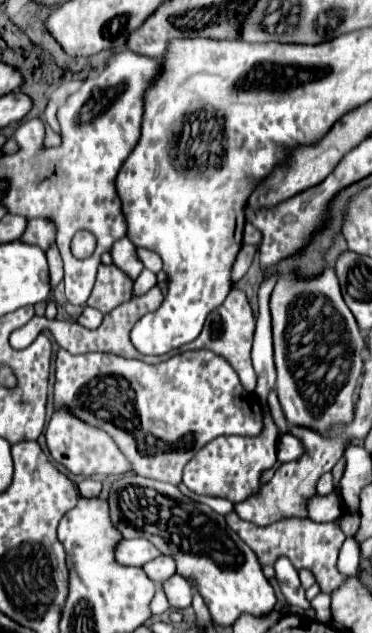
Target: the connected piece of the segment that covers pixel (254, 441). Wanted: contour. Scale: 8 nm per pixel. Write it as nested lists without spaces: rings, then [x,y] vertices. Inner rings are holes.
[[[263,407],[263,416],[266,418],[266,428],[262,436],[220,436],[202,448],[190,464],[184,468],[184,484],[196,492],[206,496],[222,496],[232,504],[242,502],[246,496],[252,496],[260,488],[260,472],[272,468],[276,462],[276,440],[278,428],[272,422],[268,407]]]

